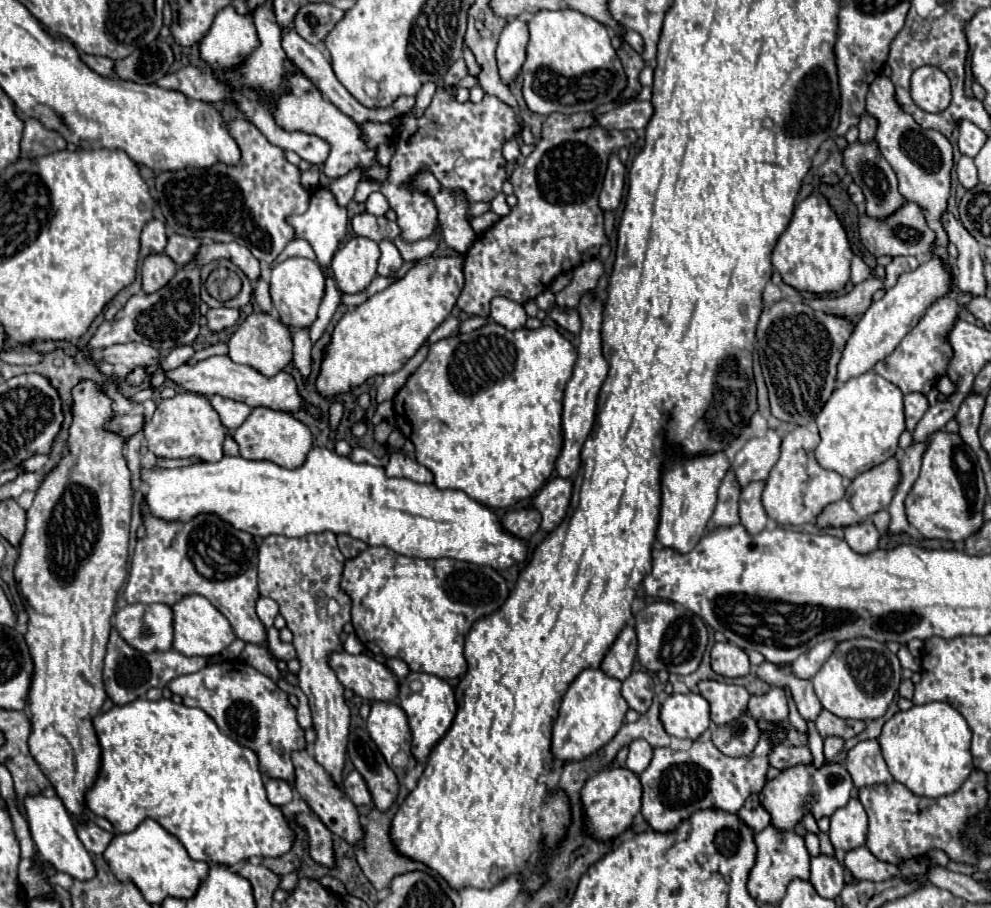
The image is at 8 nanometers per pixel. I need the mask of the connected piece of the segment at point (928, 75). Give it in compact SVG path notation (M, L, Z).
M919 67L911 77L913 101L927 113L941 113L951 101L951 81L937 67Z

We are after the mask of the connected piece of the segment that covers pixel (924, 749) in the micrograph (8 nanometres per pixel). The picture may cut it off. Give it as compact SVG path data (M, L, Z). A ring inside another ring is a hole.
M925 703L913 705L909 711L897 711L883 725L877 741L893 779L915 795L951 795L973 771L973 757L969 751L971 729L961 713L947 703Z

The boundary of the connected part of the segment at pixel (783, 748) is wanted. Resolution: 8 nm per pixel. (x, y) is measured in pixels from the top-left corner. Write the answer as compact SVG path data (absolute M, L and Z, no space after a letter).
M775 743L773 749L769 751L769 763L775 769L789 769L793 765L799 763L811 763L811 751L809 747L795 747L795 745L787 745L787 743Z

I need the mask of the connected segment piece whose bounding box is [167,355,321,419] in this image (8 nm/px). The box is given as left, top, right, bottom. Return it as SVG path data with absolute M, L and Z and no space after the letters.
M227 355L209 357L205 361L199 361L197 365L181 365L175 371L169 371L167 379L171 379L177 385L181 385L185 391L199 393L199 395L205 395L205 397L211 397L211 395L219 393L221 397L229 397L229 399L247 403L249 407L269 407L269 409L285 411L285 413L297 413L299 409L305 407L305 411L311 417L321 419L321 409L315 407L315 405L307 405L303 401L303 397L299 395L297 383L295 383L291 373L281 371L281 373L277 373L273 377L267 377L267 375L259 373L257 369L253 369L249 365L233 363Z

